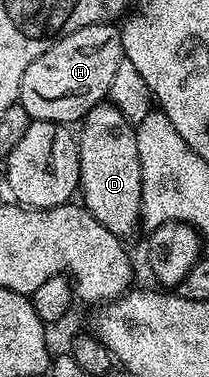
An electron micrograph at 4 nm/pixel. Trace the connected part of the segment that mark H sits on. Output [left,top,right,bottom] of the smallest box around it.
[18,23,123,126]

